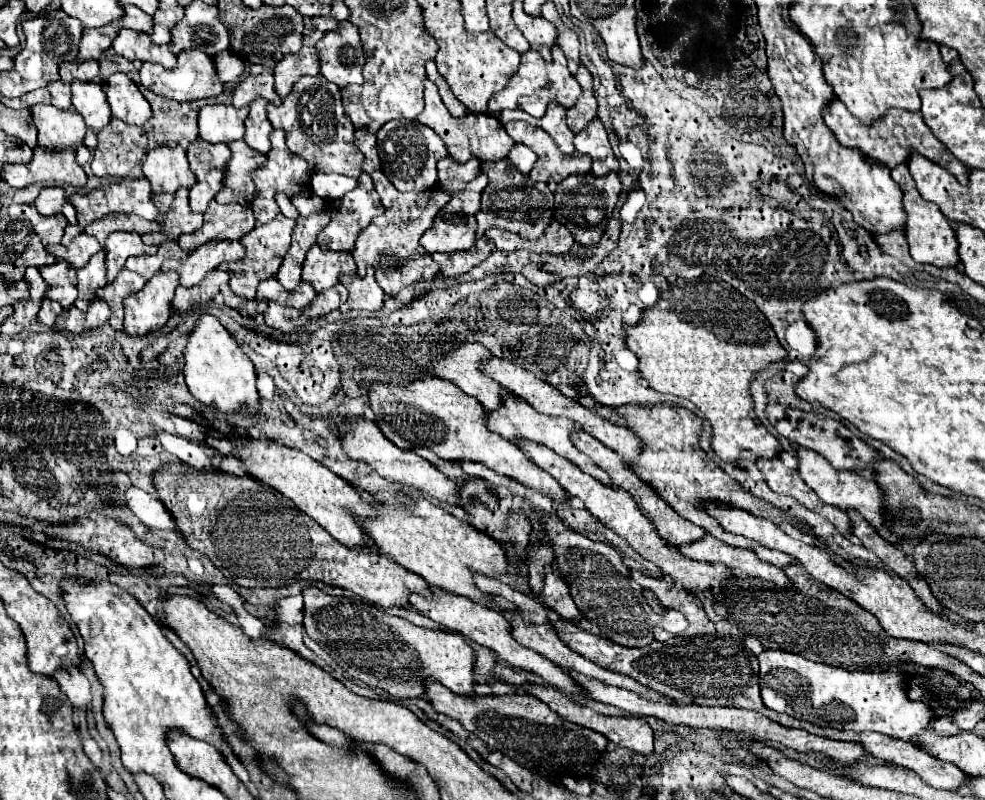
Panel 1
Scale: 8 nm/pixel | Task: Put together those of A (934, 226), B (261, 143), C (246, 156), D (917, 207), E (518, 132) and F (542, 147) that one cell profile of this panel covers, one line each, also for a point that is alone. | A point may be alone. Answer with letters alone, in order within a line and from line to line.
A D
B
C
E F

